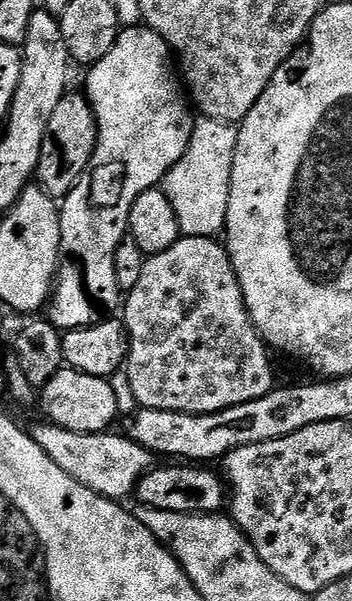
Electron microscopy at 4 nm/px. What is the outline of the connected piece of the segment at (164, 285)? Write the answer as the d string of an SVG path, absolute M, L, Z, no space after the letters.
M180 237L169 249L150 256L137 285L126 292L121 319L129 340L125 370L140 408L194 415L217 413L233 405L245 405L245 401L257 401L276 386L267 356L269 348L247 312L237 273L218 238Z

